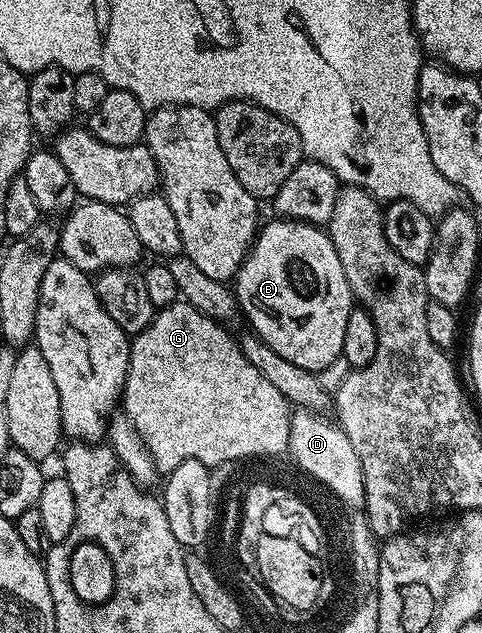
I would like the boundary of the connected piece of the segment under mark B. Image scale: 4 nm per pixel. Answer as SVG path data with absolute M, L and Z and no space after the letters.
M274 217L271 220L271 223L263 222L258 234L254 236L250 251L244 257L237 275L232 280L232 290L235 297L238 298L241 318L243 320L246 318L250 322L249 330L262 339L264 345L278 353L283 359L290 361L292 365L317 373L328 369L328 365L332 365L332 361L342 358L344 329L348 325L348 313L355 310L356 300L348 285L348 277L344 277L344 265L340 265L340 257L336 257L336 249L332 245L329 234L323 228L314 227L311 223L297 223L294 219Z

